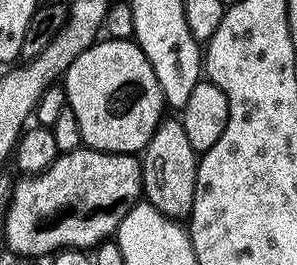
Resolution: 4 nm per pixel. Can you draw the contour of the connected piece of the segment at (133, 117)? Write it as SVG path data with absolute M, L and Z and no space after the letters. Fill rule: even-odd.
M102 39L91 45L71 63L64 88L66 105L80 123L82 145L104 153L141 154L164 116L160 83L156 83L152 63L133 39Z

